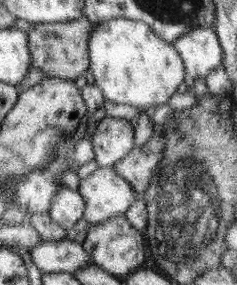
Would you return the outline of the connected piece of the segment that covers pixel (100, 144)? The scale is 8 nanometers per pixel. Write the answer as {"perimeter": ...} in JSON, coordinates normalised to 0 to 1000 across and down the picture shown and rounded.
{"perimeter":[[[439,407],[409,432],[384,474],[397,523],[397,565],[418,586],[477,586],[511,565],[561,519],[570,495],[565,446],[519,414]]]}

